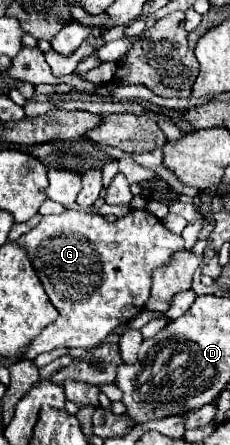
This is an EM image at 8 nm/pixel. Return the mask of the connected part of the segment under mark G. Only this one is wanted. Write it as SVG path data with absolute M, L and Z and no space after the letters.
M66 209L60 215L44 215L42 221L22 235L18 241L26 251L32 267L38 273L38 279L44 285L52 305L60 311L60 317L36 337L32 343L32 357L44 351L52 351L56 347L86 347L92 349L100 345L118 325L130 323L144 309L150 299L152 289L152 271L168 265L174 253L184 249L182 235L172 233L164 227L164 223L154 217L148 209L132 209L128 215L118 217L110 223L104 215Z

